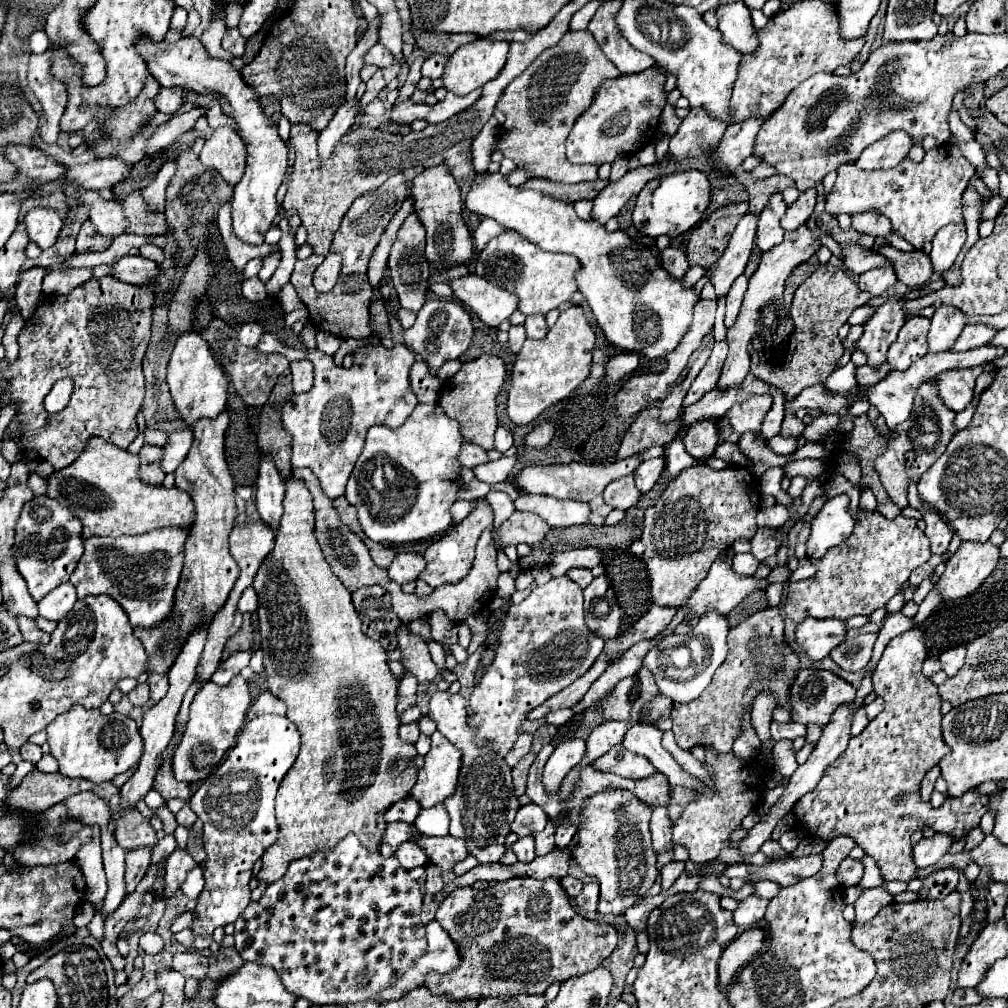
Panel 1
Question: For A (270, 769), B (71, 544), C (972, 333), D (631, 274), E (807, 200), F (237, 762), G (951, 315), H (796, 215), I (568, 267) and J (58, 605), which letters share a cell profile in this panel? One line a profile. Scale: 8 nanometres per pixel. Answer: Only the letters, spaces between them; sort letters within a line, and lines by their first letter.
A F
B
C
D
E H
G
I
J

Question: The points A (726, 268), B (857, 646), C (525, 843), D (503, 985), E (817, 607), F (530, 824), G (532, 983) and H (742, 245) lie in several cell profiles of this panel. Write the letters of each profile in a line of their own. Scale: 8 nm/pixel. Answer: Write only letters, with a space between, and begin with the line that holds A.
A H
B
C
D G
E
F

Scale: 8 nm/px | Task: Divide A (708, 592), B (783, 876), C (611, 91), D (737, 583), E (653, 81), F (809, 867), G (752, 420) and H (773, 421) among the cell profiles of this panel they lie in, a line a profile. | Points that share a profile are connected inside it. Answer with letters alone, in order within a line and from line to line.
A D
B F
C E
G
H

